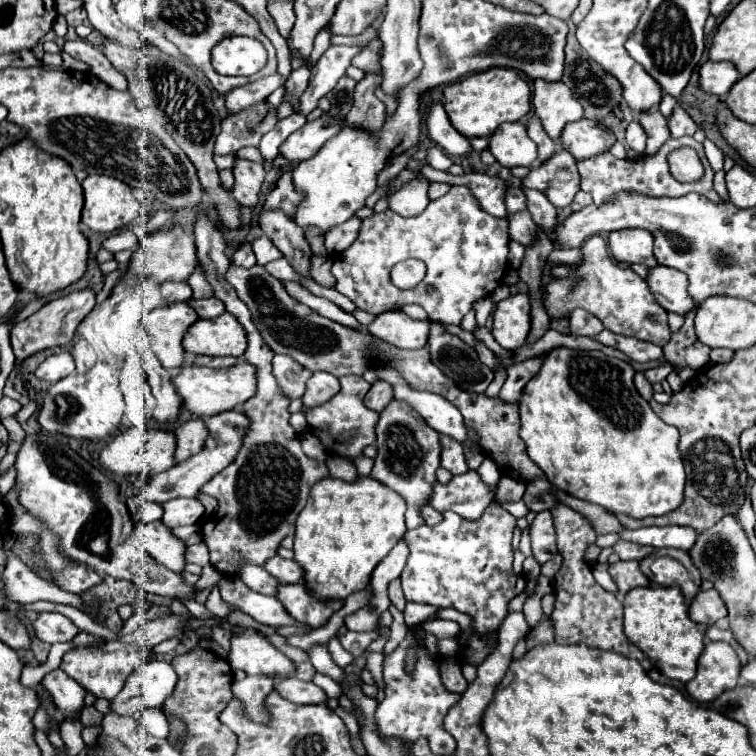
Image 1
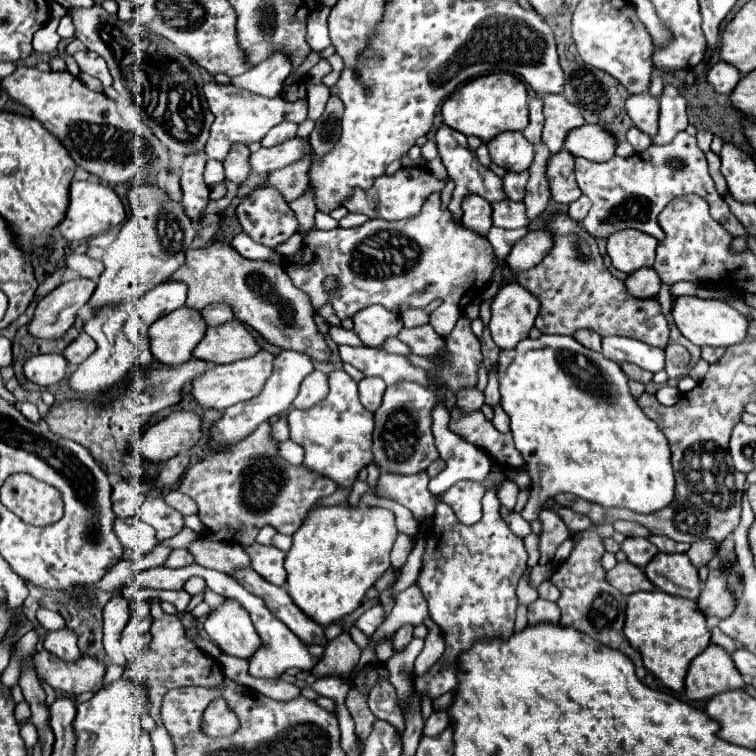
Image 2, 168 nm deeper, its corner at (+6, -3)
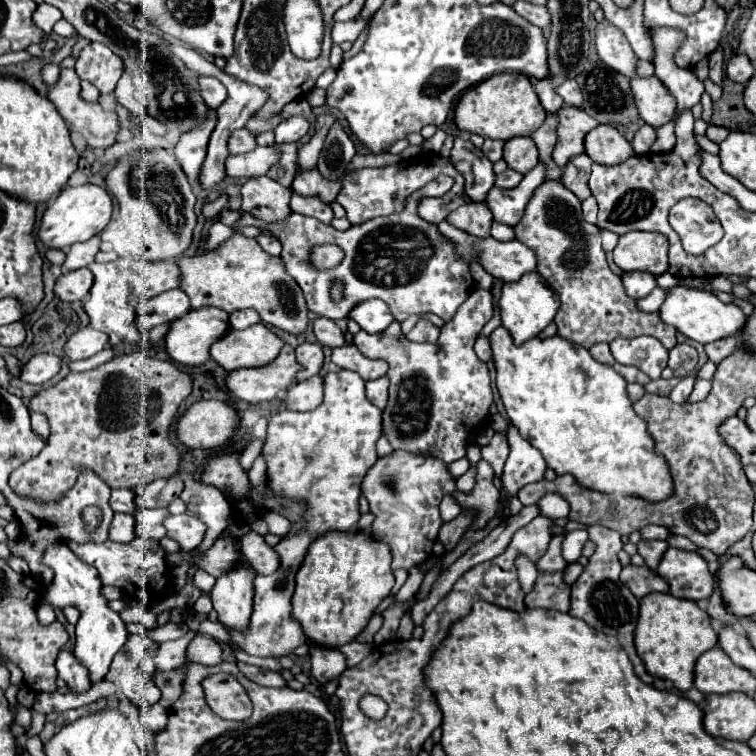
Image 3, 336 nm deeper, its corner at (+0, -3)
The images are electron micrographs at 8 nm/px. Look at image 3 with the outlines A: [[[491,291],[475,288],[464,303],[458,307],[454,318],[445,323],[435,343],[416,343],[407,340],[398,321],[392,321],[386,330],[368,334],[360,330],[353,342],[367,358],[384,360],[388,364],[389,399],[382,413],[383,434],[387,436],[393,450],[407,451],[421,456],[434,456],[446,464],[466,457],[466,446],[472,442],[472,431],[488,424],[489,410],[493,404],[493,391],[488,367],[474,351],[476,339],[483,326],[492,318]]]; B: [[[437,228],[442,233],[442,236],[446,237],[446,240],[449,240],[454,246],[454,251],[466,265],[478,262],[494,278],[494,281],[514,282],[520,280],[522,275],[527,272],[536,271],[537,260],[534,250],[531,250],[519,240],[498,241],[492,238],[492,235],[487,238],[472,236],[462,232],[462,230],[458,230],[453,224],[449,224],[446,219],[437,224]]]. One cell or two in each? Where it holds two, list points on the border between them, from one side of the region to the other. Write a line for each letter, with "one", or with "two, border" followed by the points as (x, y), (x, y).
A: one
B: one

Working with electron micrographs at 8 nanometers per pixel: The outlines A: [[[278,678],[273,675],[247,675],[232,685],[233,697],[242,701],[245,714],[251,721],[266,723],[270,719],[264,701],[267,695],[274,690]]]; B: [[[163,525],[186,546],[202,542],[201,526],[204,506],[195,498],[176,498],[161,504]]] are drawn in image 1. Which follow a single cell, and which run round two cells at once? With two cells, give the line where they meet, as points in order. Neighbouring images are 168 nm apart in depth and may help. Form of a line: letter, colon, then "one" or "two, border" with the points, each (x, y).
A: one
B: two, border (199, 523), (178, 525), (171, 529)

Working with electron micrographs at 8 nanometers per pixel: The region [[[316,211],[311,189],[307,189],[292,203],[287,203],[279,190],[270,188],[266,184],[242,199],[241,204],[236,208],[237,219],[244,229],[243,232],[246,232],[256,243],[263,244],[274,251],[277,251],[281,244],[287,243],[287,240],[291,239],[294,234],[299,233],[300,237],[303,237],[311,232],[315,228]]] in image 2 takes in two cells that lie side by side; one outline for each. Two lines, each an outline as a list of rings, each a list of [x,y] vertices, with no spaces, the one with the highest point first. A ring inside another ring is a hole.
[[[266,184],[242,199],[241,204],[236,208],[236,213],[244,229],[243,232],[246,232],[256,243],[263,244],[274,251],[277,251],[281,244],[287,243],[287,240],[298,231],[299,225],[289,203],[284,200],[279,190],[270,188]]]
[[[307,189],[304,194],[297,197],[297,200],[292,201],[289,205],[299,225],[297,233],[300,234],[300,237],[306,236],[315,228],[315,214],[317,211],[311,189]]]

